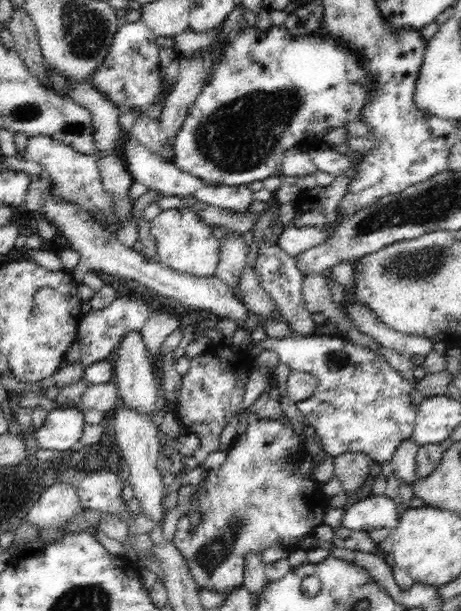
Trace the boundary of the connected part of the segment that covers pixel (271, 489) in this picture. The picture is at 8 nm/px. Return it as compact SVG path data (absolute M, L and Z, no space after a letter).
M246 412L248 428L242 435L235 437L234 443L226 453L226 459L219 468L208 471L203 489L195 490L189 503L192 513L202 515L202 519L191 533L188 530L188 514L182 515L173 537L176 548L190 568L196 585L203 589L226 593L243 585L244 565L248 553L264 553L274 543L281 543L293 551L299 548L302 539L314 534L316 527L324 524L324 514L328 509L327 497L322 492L322 484L312 478L311 474L302 477L298 466L306 456L306 438L296 429L290 428L280 420L262 420L253 412Z

